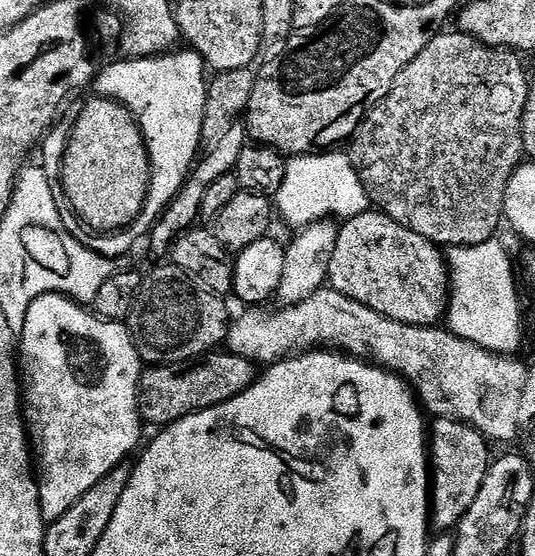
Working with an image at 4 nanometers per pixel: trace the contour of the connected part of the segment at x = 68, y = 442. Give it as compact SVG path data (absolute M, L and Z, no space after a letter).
M63 293L40 295L32 307L28 307L16 345L16 356L20 362L24 420L36 458L40 511L48 523L53 523L68 511L68 507L88 495L104 475L123 464L134 448L139 448L144 422L138 414L138 385L142 381L144 362L123 322L103 321L89 308L71 301Z

